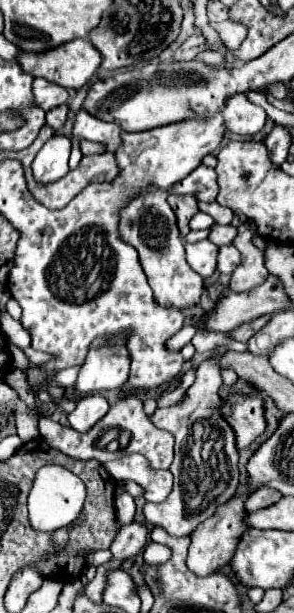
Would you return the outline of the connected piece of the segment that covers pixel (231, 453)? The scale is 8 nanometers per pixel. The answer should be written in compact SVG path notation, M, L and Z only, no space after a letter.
M217 345L213 349L213 355L209 359L205 359L197 367L197 379L187 389L183 403L173 405L173 407L165 407L165 409L157 409L153 413L153 417L151 417L155 427L159 427L163 431L169 431L175 437L175 459L171 463L171 473L175 477L175 485L173 485L173 493L169 493L169 497L163 503L157 503L157 505L147 503L143 507L143 513L145 513L147 523L161 525L169 535L191 535L191 531L199 523L209 519L219 505L223 505L225 501L229 501L233 497L233 493L235 493L235 489L239 485L239 467L237 467L239 453L237 453L237 447L235 447L235 435L233 435L231 427L227 427L227 423L223 421L223 417L217 411L217 407L221 403L221 397L217 393L219 387L221 387L221 365L219 365L221 361L219 359L225 353L227 353L227 347Z

